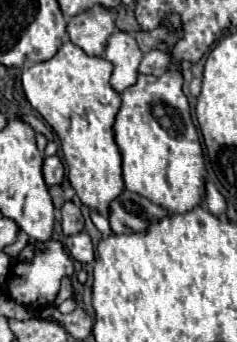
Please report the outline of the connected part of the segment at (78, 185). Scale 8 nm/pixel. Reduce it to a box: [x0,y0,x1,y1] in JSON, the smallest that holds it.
[23,40,125,216]

